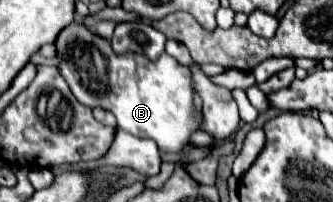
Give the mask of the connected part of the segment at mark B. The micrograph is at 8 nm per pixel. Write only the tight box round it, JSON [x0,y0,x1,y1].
[55,23,203,153]

